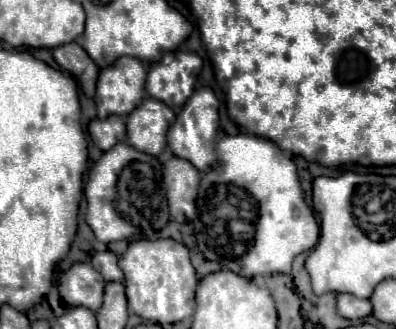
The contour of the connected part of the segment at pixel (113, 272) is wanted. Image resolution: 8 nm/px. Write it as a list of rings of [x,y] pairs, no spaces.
[[[94,251],[92,253],[92,267],[104,277],[104,281],[122,281],[124,273],[120,273],[118,267],[118,257],[112,251]]]

